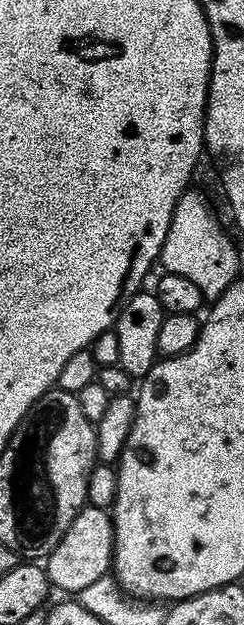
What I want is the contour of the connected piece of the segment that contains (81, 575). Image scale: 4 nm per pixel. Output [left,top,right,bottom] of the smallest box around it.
[45,503,114,595]

